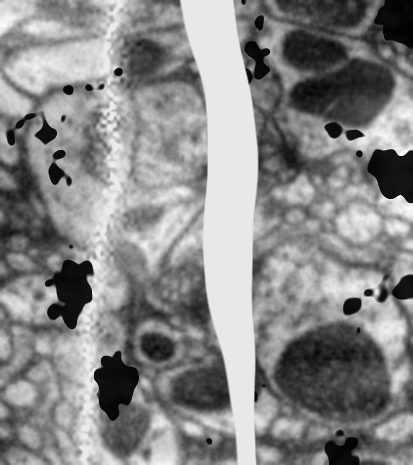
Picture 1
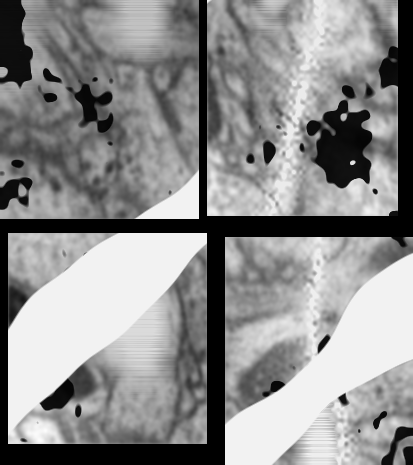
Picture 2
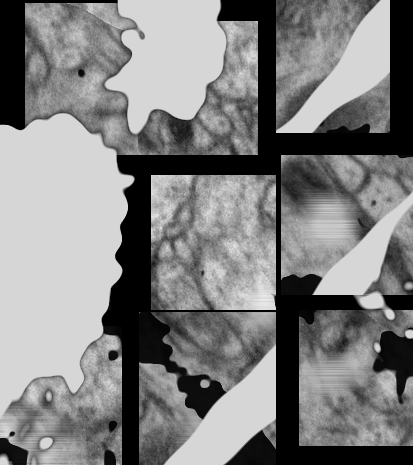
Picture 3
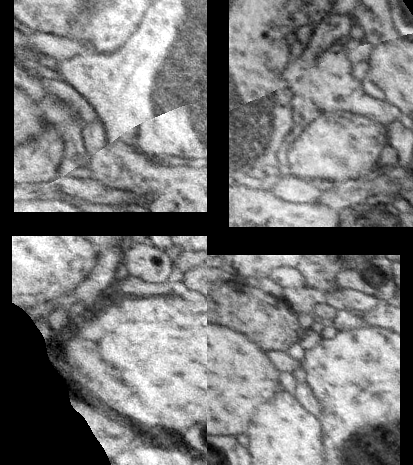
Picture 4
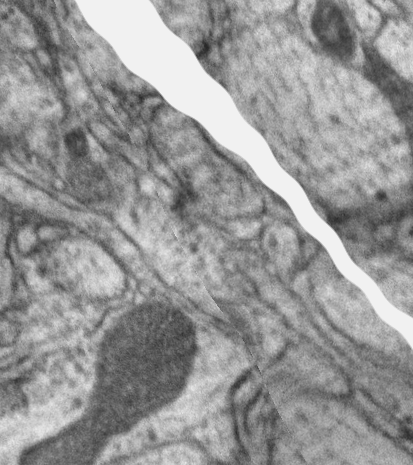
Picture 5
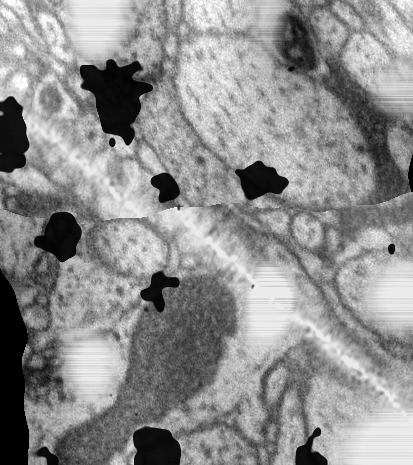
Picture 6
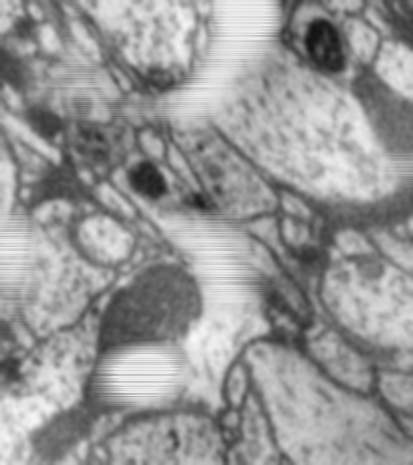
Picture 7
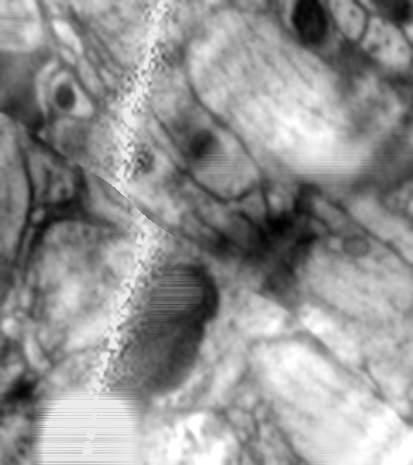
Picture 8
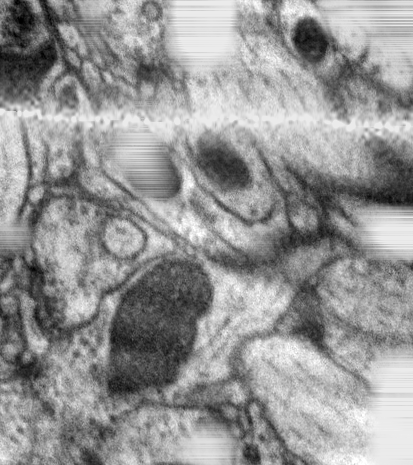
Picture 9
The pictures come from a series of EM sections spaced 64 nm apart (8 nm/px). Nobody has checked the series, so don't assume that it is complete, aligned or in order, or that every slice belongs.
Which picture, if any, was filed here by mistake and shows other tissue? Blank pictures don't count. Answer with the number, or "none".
1

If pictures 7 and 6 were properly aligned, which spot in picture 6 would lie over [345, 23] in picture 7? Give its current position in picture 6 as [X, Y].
[313, 14]

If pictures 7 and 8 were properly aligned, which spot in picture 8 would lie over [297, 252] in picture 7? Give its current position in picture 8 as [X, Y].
[284, 230]

